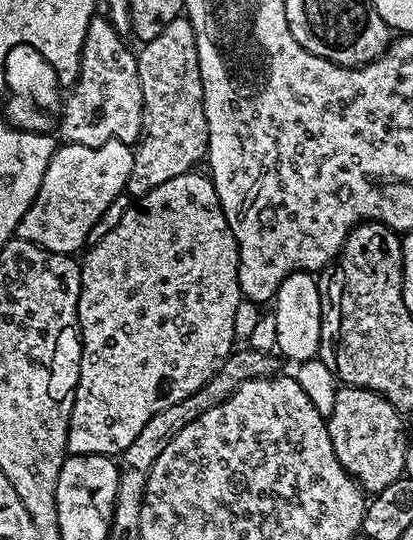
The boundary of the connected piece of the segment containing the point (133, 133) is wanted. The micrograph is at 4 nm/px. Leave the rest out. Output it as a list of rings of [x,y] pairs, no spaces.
[[[95,16],[88,24],[74,90],[64,98],[60,126],[67,143],[99,146],[105,142],[123,142],[133,147],[142,134],[142,89],[135,51],[126,47],[127,39],[116,32],[109,17]]]

